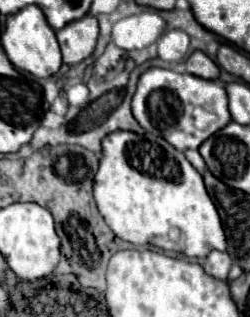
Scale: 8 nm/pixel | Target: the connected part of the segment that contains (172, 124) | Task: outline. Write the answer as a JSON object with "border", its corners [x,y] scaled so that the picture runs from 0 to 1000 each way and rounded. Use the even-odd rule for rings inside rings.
{"border":[[[596,215],[588,227],[564,233],[548,290],[532,303],[532,366],[540,379],[596,416],[596,423],[636,423],[668,448],[684,448],[708,473],[748,473],[748,467],[796,467],[828,435],[844,435],[868,410],[908,397],[924,385],[924,360],[908,341],[908,290],[892,265],[844,259],[820,246],[780,246],[772,233],[724,233],[700,221],[660,221],[660,215]],[[788,328],[844,334],[868,360],[868,379],[828,404],[828,410],[788,410],[764,385],[764,347]]]}

